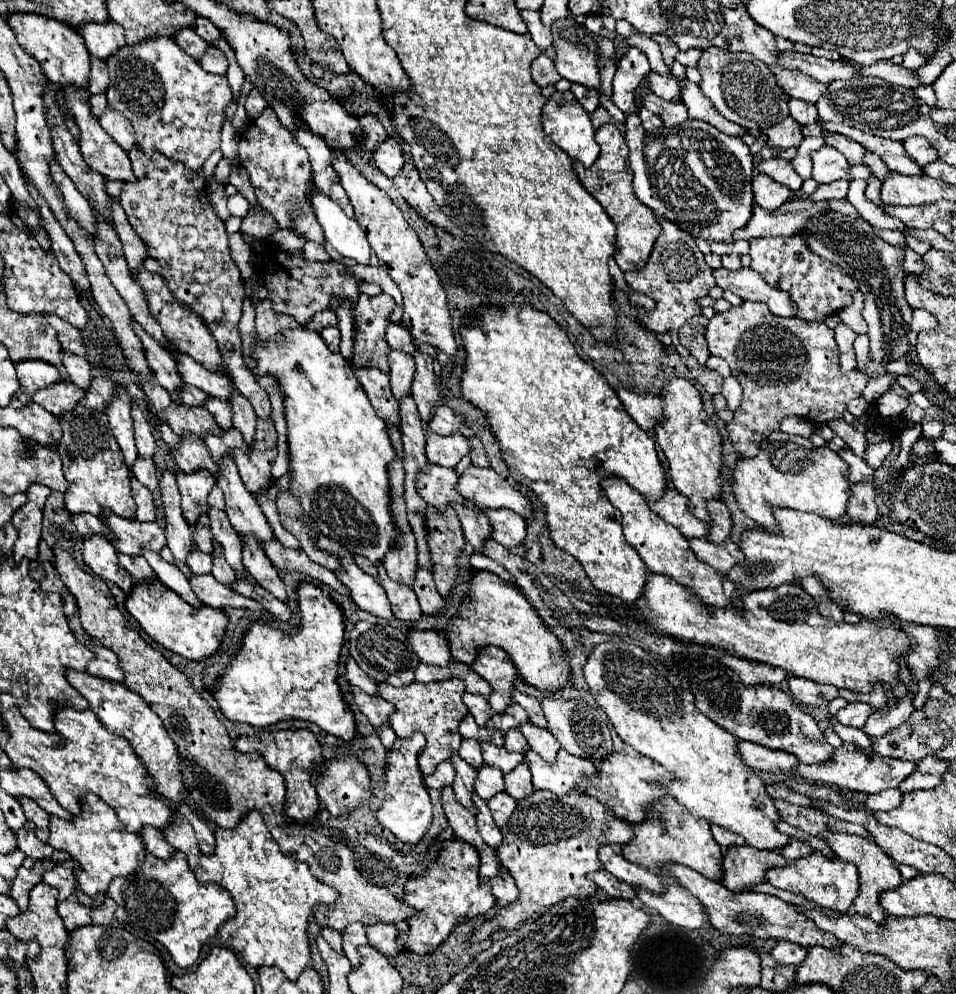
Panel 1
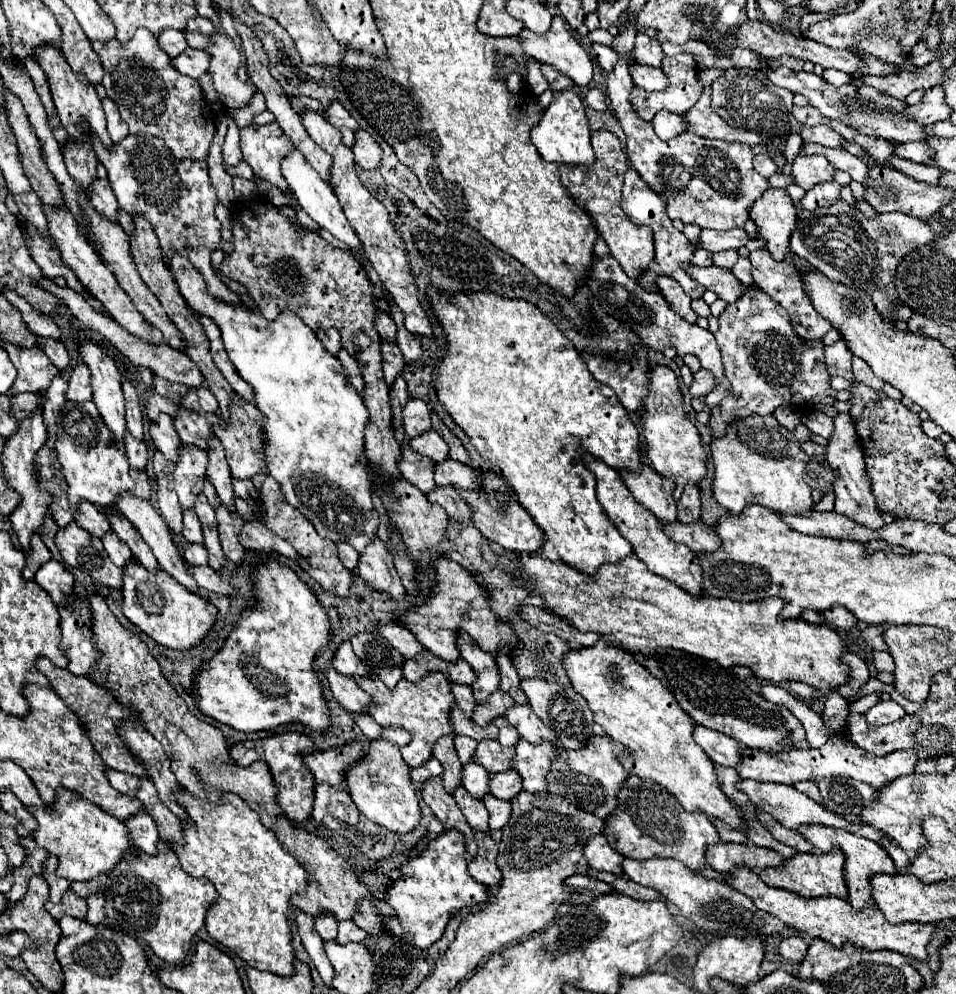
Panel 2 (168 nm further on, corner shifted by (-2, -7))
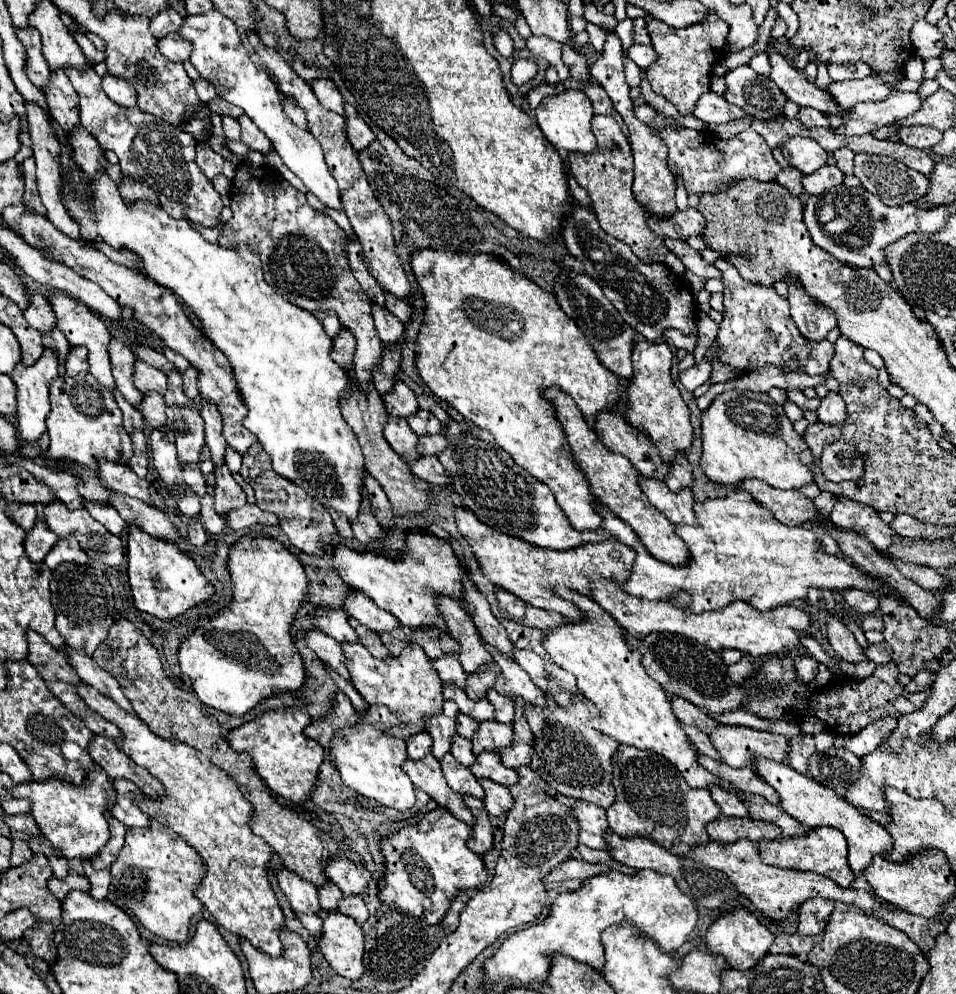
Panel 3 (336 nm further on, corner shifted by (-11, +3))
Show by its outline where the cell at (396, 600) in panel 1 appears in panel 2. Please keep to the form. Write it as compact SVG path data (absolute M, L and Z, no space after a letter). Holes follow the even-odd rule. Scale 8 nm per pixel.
M376 538L366 546L366 550L360 554L360 562L356 570L364 578L364 582L376 592L386 594L398 602L406 600L406 590L394 568L392 554L386 550L382 540Z

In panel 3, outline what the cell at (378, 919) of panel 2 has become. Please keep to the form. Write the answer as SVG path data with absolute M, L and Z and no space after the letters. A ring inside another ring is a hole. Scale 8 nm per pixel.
M335 856L325 864L325 874L329 880L333 880L345 896L351 894L363 894L367 882L371 880L371 874L359 866L355 866L345 856Z

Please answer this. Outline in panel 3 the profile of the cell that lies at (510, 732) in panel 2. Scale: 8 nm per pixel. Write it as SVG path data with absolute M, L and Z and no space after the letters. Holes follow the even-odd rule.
M489 688L487 698L489 698L489 702L491 702L493 708L495 708L495 720L511 724L511 720L513 720L513 700L509 700L507 696L501 696L501 694L499 694L497 690L493 690L493 688Z

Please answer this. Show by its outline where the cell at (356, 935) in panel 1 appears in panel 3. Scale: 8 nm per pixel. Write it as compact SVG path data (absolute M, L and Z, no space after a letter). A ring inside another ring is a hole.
M343 896L337 904L337 910L341 914L357 920L357 924L363 924L367 920L367 906L361 896Z

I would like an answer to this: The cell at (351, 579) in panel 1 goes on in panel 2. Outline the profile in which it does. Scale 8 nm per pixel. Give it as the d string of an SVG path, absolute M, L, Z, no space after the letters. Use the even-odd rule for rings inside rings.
M258 474L252 478L254 486L260 490L262 500L266 504L266 526L268 530L272 530L274 534L278 534L280 538L288 540L294 550L306 558L306 562L302 562L302 568L328 592L340 596L340 598L348 598L348 590L352 588L354 582L354 574L350 570L346 570L342 566L342 562L338 560L338 550L334 542L328 542L326 538L320 538L314 530L314 526L300 514L300 510L296 510L294 506L288 506L288 502L284 504L284 494L280 494L280 484L270 476L270 474Z

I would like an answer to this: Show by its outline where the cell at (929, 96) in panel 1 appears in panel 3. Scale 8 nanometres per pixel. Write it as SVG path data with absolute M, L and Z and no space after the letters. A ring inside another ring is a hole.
M911 56L911 58L905 62L905 76L907 76L909 80L921 82L921 80L923 80L923 58Z

